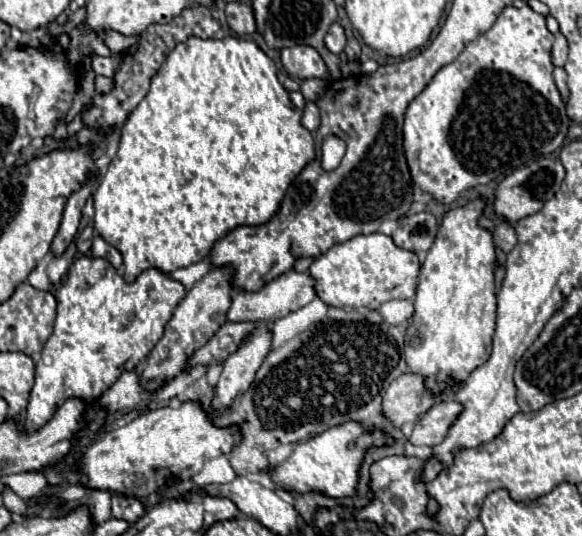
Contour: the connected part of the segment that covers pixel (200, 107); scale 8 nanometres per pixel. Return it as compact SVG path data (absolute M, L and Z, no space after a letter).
M189 37L185 43L177 43L175 49L167 55L165 63L159 67L159 71L151 79L151 87L143 101L129 113L127 123L121 129L119 149L113 161L107 167L107 173L103 175L97 191L93 193L93 207L95 207L95 229L99 235L117 251L123 255L123 267L125 267L125 281L133 283L137 275L149 267L157 267L161 271L175 271L181 267L189 267L209 255L215 241L225 237L229 231L233 231L239 225L261 225L277 213L281 197L285 195L285 189L289 187L291 179L301 173L301 169L315 157L315 145L311 133L301 125L303 111L297 109L285 87L277 79L275 63L255 45L255 41L241 39L241 37L223 37L223 39L199 39Z

